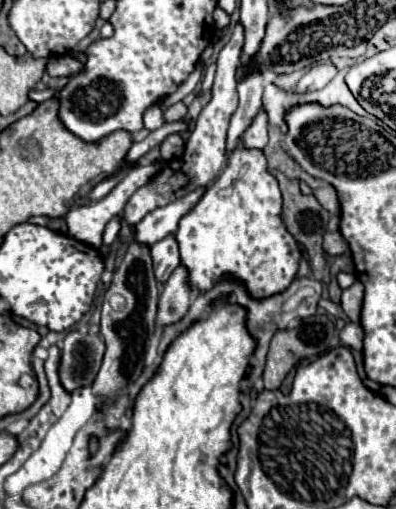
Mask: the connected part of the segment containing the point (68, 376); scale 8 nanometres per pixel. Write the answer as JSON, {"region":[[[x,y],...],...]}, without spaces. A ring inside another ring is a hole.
{"region":[[[72,331],[60,345],[62,363],[60,363],[60,381],[66,391],[78,391],[82,385],[94,381],[102,357],[104,341],[100,335],[80,335]]]}

